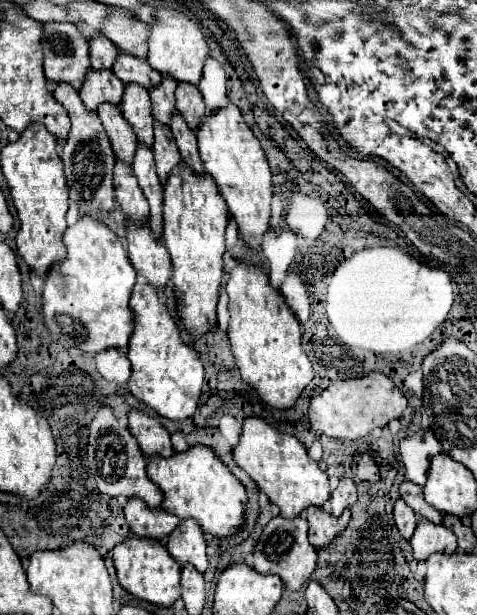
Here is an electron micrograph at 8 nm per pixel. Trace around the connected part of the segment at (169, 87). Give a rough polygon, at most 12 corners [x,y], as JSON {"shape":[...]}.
{"shape":[[164,80],[150,92],[154,120],[170,126],[176,84]]}

